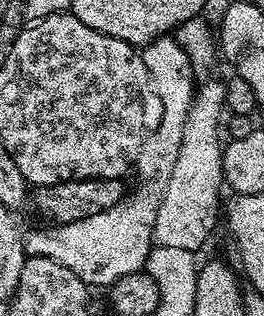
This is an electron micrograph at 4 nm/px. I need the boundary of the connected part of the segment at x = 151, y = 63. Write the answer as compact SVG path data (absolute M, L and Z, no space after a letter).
M177 38L153 39L141 48L140 54L162 102L162 120L147 135L138 154L138 187L131 186L121 201L112 205L112 209L104 209L104 213L96 213L93 217L84 217L71 223L46 225L43 231L27 230L22 237L27 256L48 257L72 269L76 277L94 289L109 288L111 283L120 281L120 277L128 277L128 273L145 268L154 241L156 213L166 192L172 165L176 165L176 156L180 154L184 121L196 90L194 70L190 68L188 57Z

